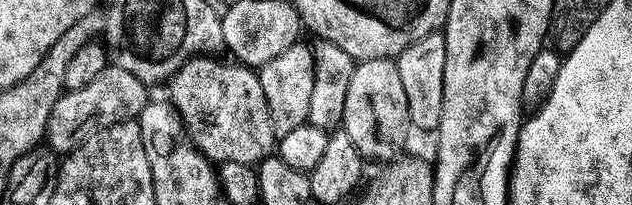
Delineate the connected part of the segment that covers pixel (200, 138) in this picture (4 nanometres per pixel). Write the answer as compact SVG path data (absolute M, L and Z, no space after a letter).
M198 56L185 62L168 79L168 101L177 107L194 146L210 161L258 165L274 151L277 142L263 84L256 69L219 59Z

